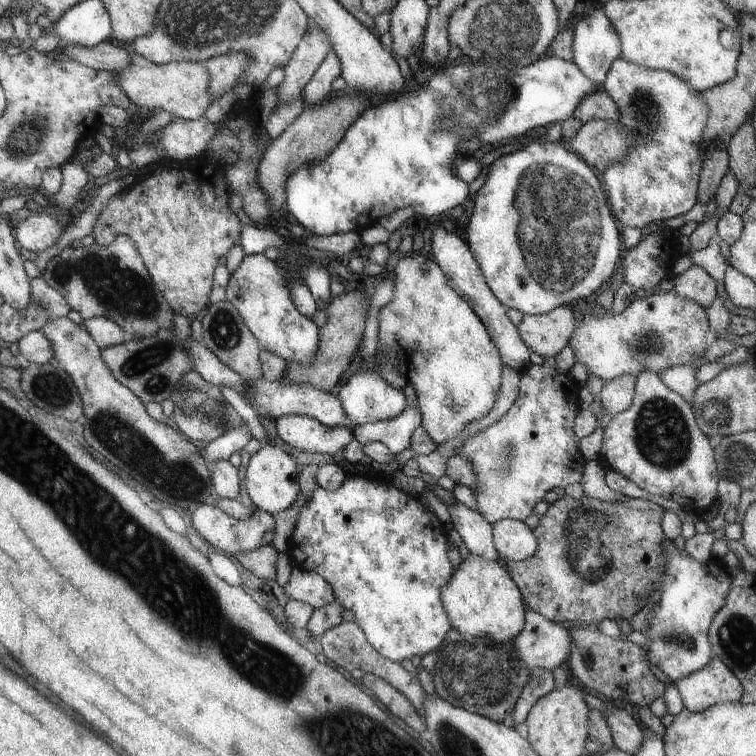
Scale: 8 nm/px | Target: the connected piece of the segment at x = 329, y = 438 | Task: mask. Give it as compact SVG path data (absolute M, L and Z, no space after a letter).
M286 415L275 419L281 440L302 452L338 454L354 440L348 426L324 426L314 417Z

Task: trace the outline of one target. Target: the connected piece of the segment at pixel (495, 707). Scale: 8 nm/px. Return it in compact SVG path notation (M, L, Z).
M482 636L482 638L472 638L471 640L465 637L461 641L455 641L446 644L446 646L442 648L435 664L435 676L433 679L436 693L444 697L446 702L452 703L455 707L461 707L462 709L466 709L478 715L485 715L486 717L491 718L496 722L502 722L502 720L506 720L506 716L510 716L510 714L512 714L518 697L520 696L522 690L524 690L524 686L528 684L530 672L532 672L532 669L528 668L528 664L526 664L524 660L520 660L520 658L518 658L518 656L514 653L514 640L516 640L516 638L510 638L509 641L498 644L498 642L492 642L490 636Z

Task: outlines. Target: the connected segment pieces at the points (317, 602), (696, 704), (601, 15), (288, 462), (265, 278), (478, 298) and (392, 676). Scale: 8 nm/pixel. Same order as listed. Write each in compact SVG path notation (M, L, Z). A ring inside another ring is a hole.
M295 565L290 575L290 582L283 587L289 599L306 602L315 609L324 608L335 599L333 586L330 586L322 575L300 569Z
M714 656L708 665L674 682L678 688L683 706L698 713L722 702L738 702L745 694L741 679Z
M599 5L574 28L573 62L598 87L603 87L621 50L621 38Z
M265 444L252 458L246 471L246 488L254 507L270 514L282 512L298 498L298 466L294 458L274 445Z
M264 253L245 255L240 266L232 272L227 286L228 301L240 311L246 326L260 342L264 351L276 354L284 362L300 362L310 366L318 356L318 326L296 308L290 296L292 274L268 259Z
M436 228L433 231L432 237L432 252L435 262L445 272L449 284L464 300L472 304L473 309L481 317L481 321L489 329L489 333L493 337L493 341L500 348L501 358L504 362L504 367L510 366L512 370L516 370L520 374L529 370L530 350L526 348L524 339L520 338L521 332L516 330L516 326L510 322L508 318L508 308L501 302L501 299L493 293L489 287L488 279L484 278L484 273L480 270L480 263L472 256L473 251L468 250L466 242L462 242L456 234L448 234L442 228Z
M343 620L338 626L327 630L321 636L320 642L325 660L342 666L342 668L345 668L348 672L358 668L358 670L362 670L362 672L366 674L370 673L386 679L386 682L393 684L402 694L405 694L406 698L410 699L410 702L417 707L419 712L423 712L421 709L422 706L424 706L427 692L422 688L417 676L414 676L408 672L408 670L404 669L402 663L388 660L388 658L382 656L382 654L378 652L378 649L374 648L374 646L368 642L366 634L363 634L362 629L356 622Z

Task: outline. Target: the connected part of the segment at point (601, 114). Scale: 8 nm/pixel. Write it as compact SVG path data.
M603 90L590 93L577 107L573 118L583 124L601 119L604 121L619 121L619 111L612 98Z

